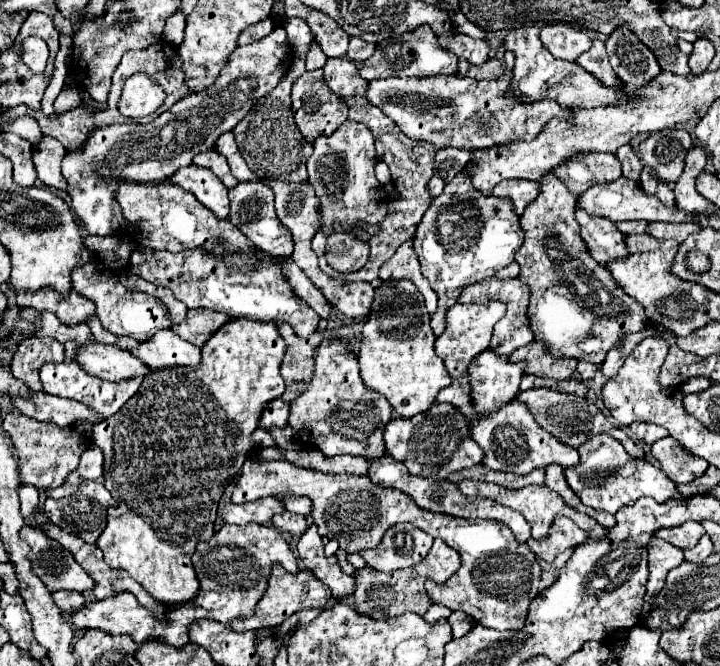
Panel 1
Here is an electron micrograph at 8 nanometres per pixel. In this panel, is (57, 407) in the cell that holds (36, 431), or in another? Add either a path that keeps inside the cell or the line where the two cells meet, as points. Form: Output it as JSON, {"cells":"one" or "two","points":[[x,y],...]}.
{"cells":"two","points":[[15,410],[20,411],[22,414],[25,414],[30,418],[39,420],[40,422],[53,422],[54,424],[57,424],[61,427],[73,427]]}

